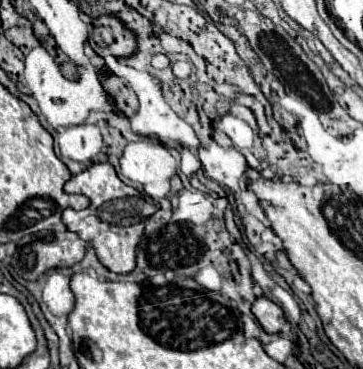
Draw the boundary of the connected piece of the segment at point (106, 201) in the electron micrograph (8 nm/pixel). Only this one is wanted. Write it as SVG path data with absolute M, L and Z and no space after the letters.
M93 163L79 175L73 175L63 189L67 193L83 193L91 199L91 205L83 211L63 211L63 223L67 229L91 243L99 261L109 271L131 273L135 269L135 249L143 237L145 219L155 213L155 205L149 203L137 189L125 185L111 163Z

